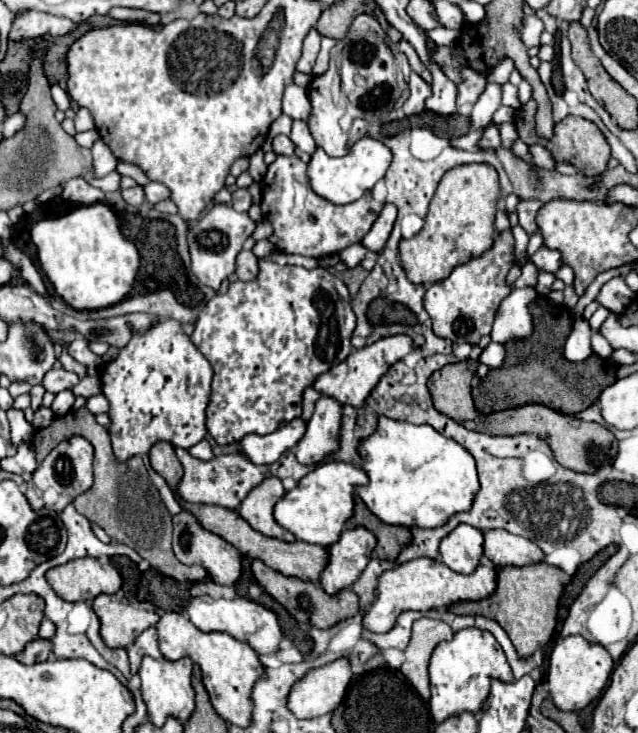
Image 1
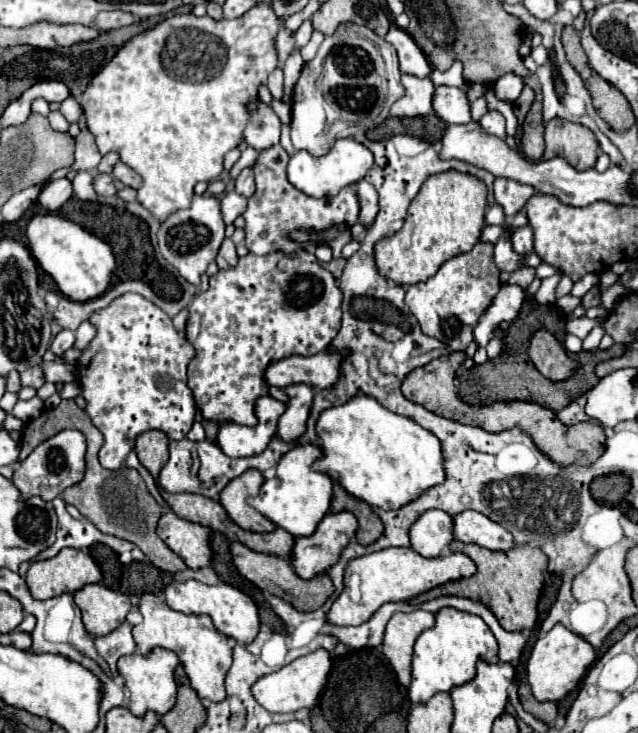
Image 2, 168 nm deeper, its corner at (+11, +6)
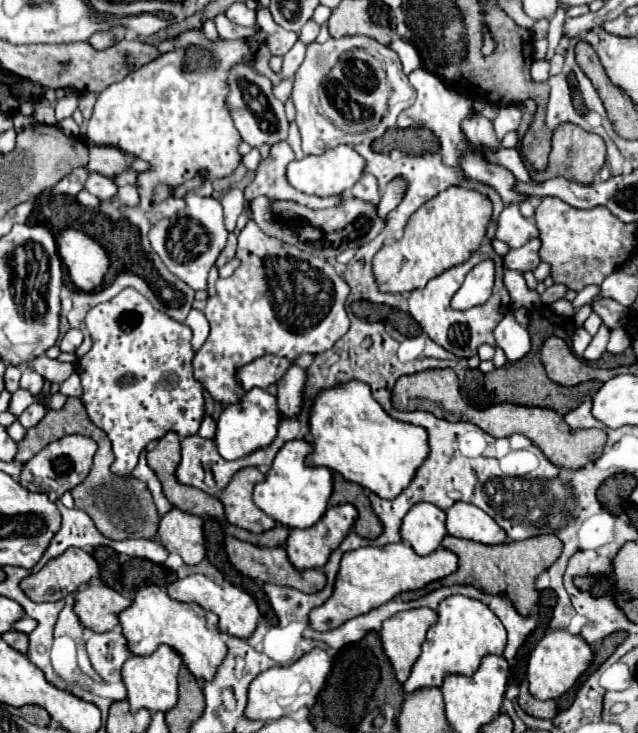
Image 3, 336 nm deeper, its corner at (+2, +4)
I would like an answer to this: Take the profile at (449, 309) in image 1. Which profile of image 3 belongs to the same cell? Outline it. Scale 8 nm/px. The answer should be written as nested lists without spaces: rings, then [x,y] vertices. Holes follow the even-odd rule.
[[[483,241],[481,247],[471,255],[471,259],[463,265],[451,267],[447,271],[443,271],[439,277],[435,277],[433,281],[429,281],[423,289],[415,289],[409,293],[409,315],[421,325],[421,329],[429,335],[429,339],[433,339],[437,345],[441,345],[443,349],[447,349],[449,353],[453,353],[459,359],[469,359],[473,355],[477,355],[479,345],[487,343],[491,347],[495,347],[495,337],[493,337],[493,329],[497,327],[497,323],[501,321],[501,317],[505,317],[505,313],[511,311],[511,301],[509,301],[509,293],[507,287],[503,283],[503,259],[495,253],[493,245],[489,241]],[[491,259],[495,263],[495,287],[493,287],[493,295],[489,297],[489,301],[485,305],[467,309],[467,311],[453,311],[449,307],[449,299],[455,295],[455,291],[459,289],[459,285],[463,283],[465,275],[469,273],[469,269],[473,269],[477,263]]]

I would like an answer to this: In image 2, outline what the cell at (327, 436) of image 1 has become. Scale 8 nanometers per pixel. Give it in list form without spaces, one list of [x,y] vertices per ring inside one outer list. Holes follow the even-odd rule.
[[[304,383],[288,385],[288,387],[284,387],[284,391],[290,395],[290,403],[278,421],[278,437],[282,433],[282,439],[286,443],[292,443],[292,441],[300,439],[300,435],[304,435],[304,431],[306,431],[314,393],[312,393],[312,387],[304,385]]]

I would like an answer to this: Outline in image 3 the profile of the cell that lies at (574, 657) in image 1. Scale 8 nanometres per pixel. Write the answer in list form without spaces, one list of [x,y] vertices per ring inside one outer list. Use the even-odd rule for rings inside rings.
[[[565,629],[545,633],[545,637],[537,643],[537,647],[529,655],[527,663],[529,693],[537,699],[559,699],[575,685],[575,681],[591,665],[591,661],[593,661],[593,651],[579,635],[571,635]]]

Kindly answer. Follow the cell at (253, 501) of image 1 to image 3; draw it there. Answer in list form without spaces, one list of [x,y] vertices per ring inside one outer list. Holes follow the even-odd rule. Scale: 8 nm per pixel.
[[[257,467],[239,469],[219,497],[225,505],[227,521],[251,533],[263,533],[275,527],[275,521],[253,503],[253,487],[257,481],[263,481],[263,477]]]

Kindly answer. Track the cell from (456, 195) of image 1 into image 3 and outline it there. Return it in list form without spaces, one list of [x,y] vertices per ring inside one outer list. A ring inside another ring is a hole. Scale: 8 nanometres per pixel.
[[[449,187],[429,199],[405,225],[405,233],[391,245],[383,245],[373,257],[373,275],[383,293],[407,293],[425,287],[429,279],[449,267],[465,263],[483,243],[491,219],[491,201],[465,187]]]

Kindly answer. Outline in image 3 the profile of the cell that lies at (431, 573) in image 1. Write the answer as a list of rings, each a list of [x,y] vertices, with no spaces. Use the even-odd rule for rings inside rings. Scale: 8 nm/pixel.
[[[393,543],[383,547],[361,547],[341,557],[341,567],[335,579],[333,595],[309,613],[309,627],[315,631],[331,631],[343,625],[349,617],[371,611],[399,595],[401,591],[421,589],[427,583],[441,579],[457,569],[457,555],[447,549],[435,549],[433,553],[419,557],[409,545]]]

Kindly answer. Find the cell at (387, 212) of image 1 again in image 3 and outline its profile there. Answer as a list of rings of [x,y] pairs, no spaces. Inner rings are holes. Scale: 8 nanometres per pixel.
[[[363,173],[361,179],[351,187],[351,193],[359,199],[365,199],[369,203],[375,203],[379,201],[379,187],[377,187],[377,179],[371,175],[371,173]]]

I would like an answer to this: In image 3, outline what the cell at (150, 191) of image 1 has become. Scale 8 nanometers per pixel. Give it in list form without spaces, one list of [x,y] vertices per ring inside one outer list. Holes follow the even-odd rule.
[[[89,145],[89,173],[101,173],[107,177],[119,175],[123,169],[127,169],[127,157],[121,149],[111,145]]]

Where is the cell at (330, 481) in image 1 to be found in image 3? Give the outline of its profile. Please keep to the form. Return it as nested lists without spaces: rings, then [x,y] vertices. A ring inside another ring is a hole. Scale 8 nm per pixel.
[[[293,439],[287,441],[279,451],[277,457],[273,459],[273,465],[269,473],[265,475],[265,481],[255,485],[255,505],[263,509],[271,519],[275,519],[281,525],[287,525],[289,529],[305,529],[315,525],[325,509],[327,509],[327,499],[333,489],[333,475],[325,467],[307,467],[305,457],[311,453],[311,445],[303,439]]]

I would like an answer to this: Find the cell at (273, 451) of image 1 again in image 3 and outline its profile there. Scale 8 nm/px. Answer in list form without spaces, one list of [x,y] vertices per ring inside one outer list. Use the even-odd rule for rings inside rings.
[[[251,389],[241,397],[241,401],[223,407],[223,413],[217,421],[217,433],[215,433],[217,451],[225,459],[245,457],[255,449],[267,447],[277,435],[277,425],[279,425],[277,399],[269,395],[265,389]]]

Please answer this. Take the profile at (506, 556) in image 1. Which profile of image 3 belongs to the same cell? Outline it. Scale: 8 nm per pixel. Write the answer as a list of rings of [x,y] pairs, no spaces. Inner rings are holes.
[[[457,501],[445,511],[445,515],[445,529],[453,537],[471,539],[487,545],[505,541],[505,531],[485,511],[471,503]]]

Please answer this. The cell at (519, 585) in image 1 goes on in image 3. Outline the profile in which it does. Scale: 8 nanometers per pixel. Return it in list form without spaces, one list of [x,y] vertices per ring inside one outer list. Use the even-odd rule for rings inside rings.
[[[445,535],[441,541],[443,549],[449,549],[457,555],[459,563],[457,563],[457,571],[437,579],[417,591],[405,591],[399,597],[403,601],[411,601],[417,597],[423,597],[425,593],[441,587],[441,585],[473,585],[485,593],[507,593],[507,597],[515,603],[517,611],[521,615],[529,615],[531,609],[535,607],[537,599],[539,599],[539,591],[535,589],[535,577],[543,571],[549,569],[549,565],[561,555],[561,539],[557,535],[537,535],[531,539],[521,539],[521,541],[509,541],[509,543],[499,543],[499,545],[483,545],[477,541],[469,541],[469,539],[459,539],[459,537],[451,537]]]

